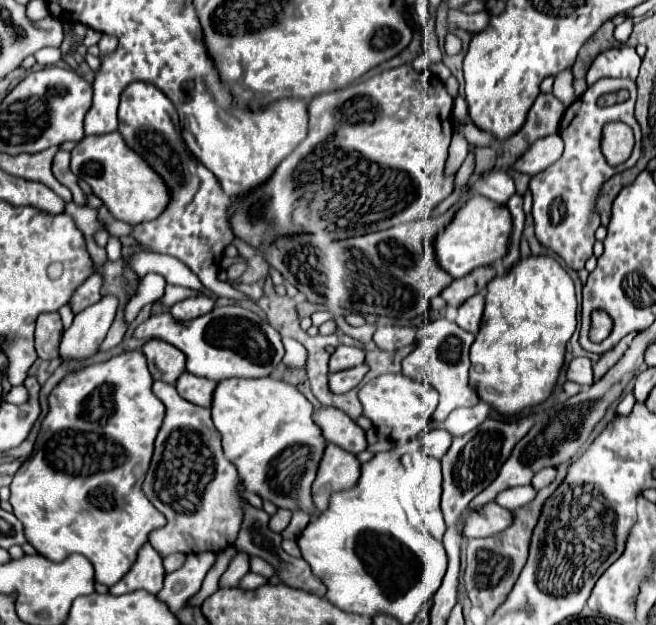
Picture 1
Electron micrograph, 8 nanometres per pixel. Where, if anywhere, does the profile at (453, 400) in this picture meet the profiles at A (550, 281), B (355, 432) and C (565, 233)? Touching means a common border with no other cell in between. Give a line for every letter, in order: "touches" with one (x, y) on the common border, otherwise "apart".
A: touches (468, 371)
B: apart
C: apart

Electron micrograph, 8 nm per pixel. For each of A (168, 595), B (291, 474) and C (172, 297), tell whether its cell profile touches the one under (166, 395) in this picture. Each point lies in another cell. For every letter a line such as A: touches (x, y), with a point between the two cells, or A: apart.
A: touches (201, 552)
B: touches (230, 461)
C: apart

